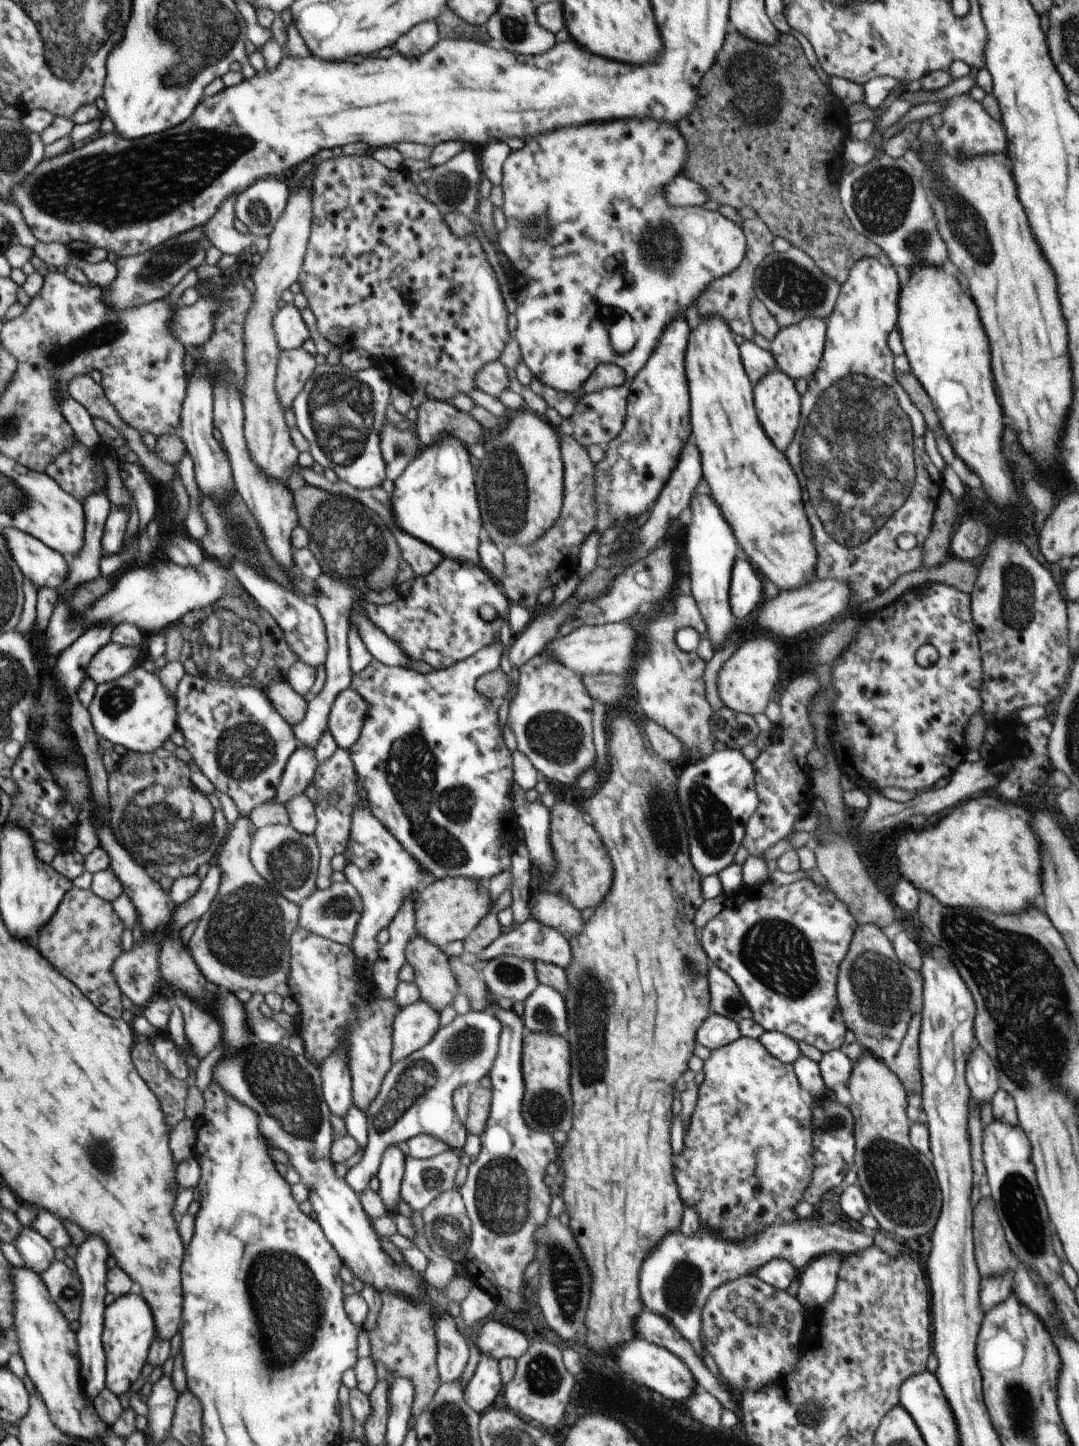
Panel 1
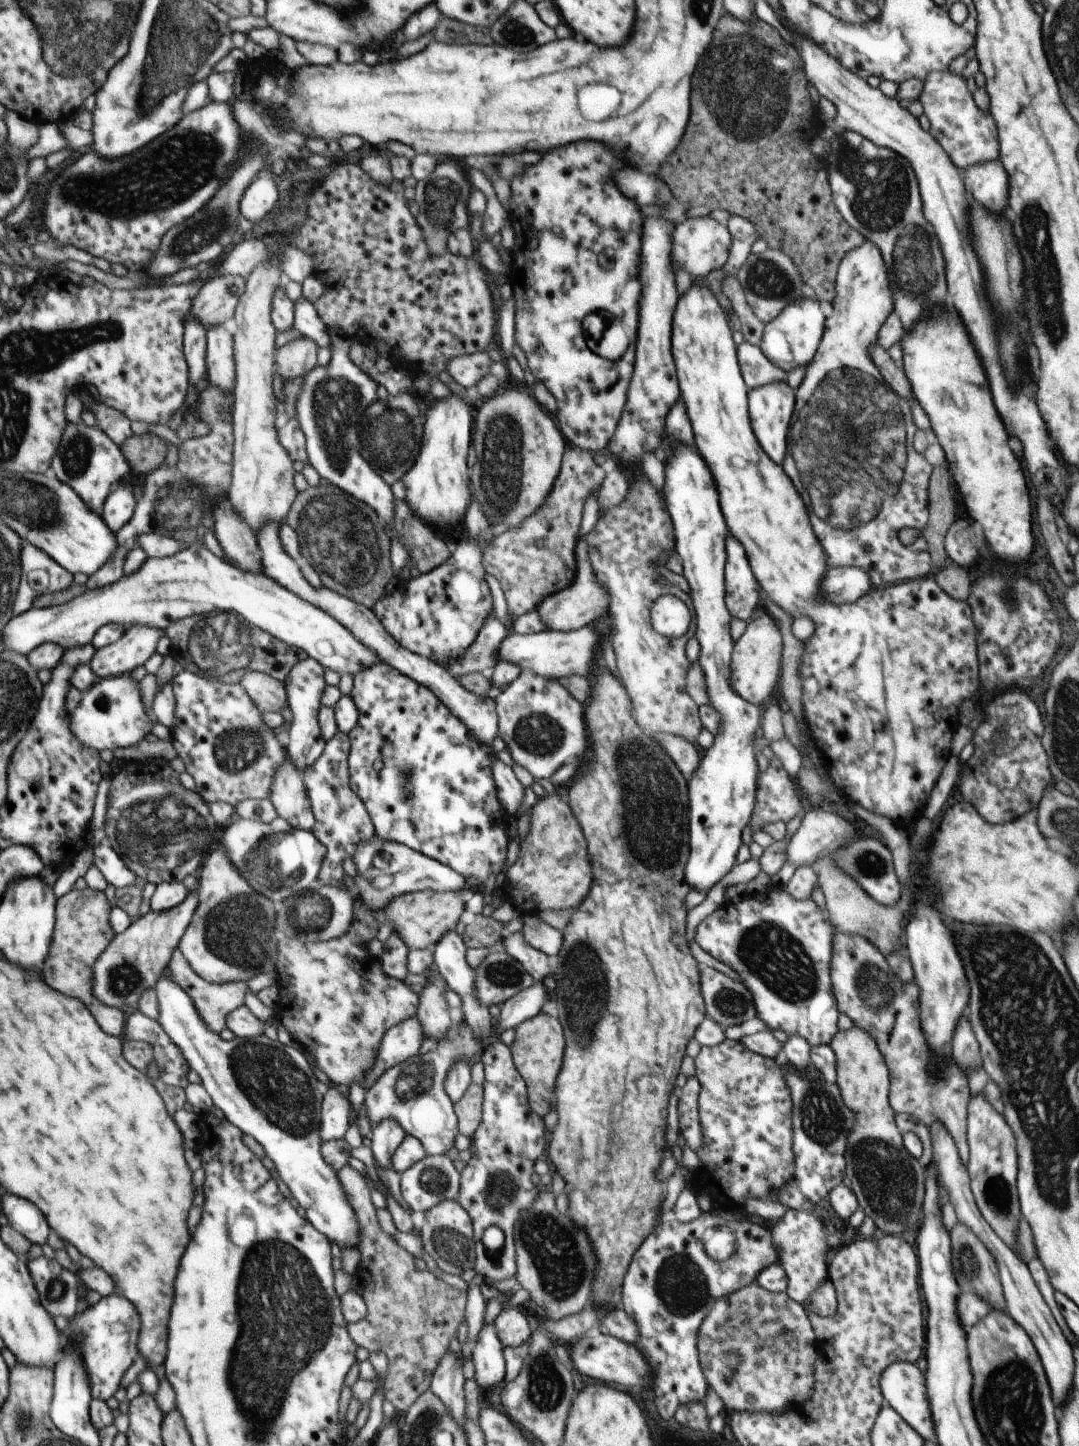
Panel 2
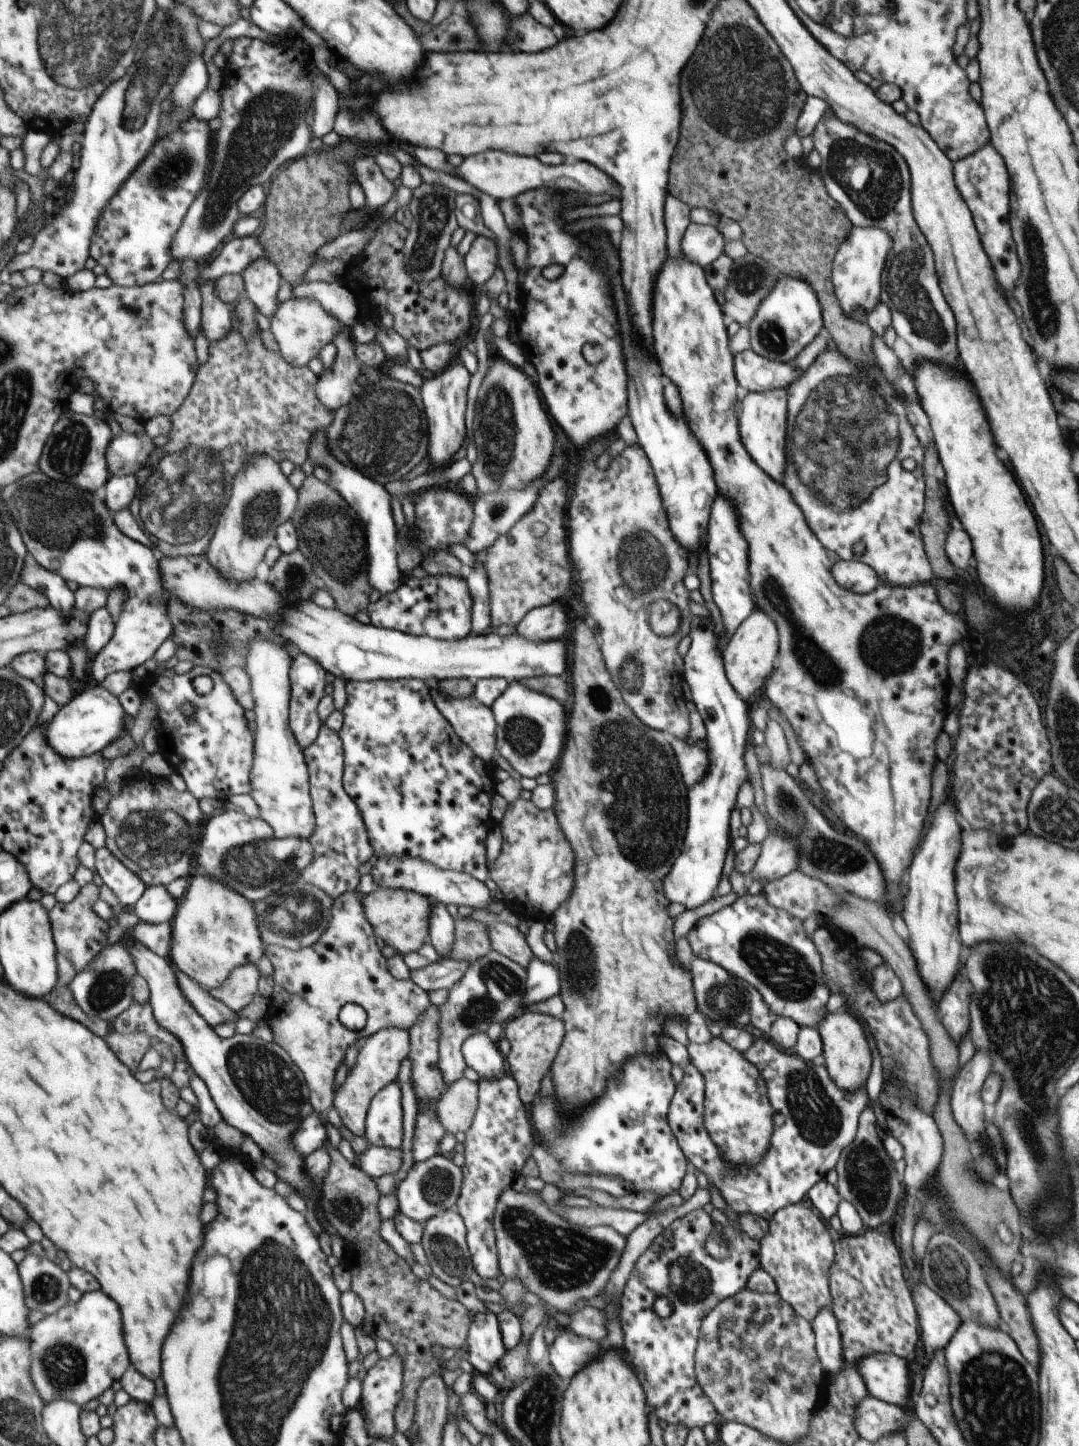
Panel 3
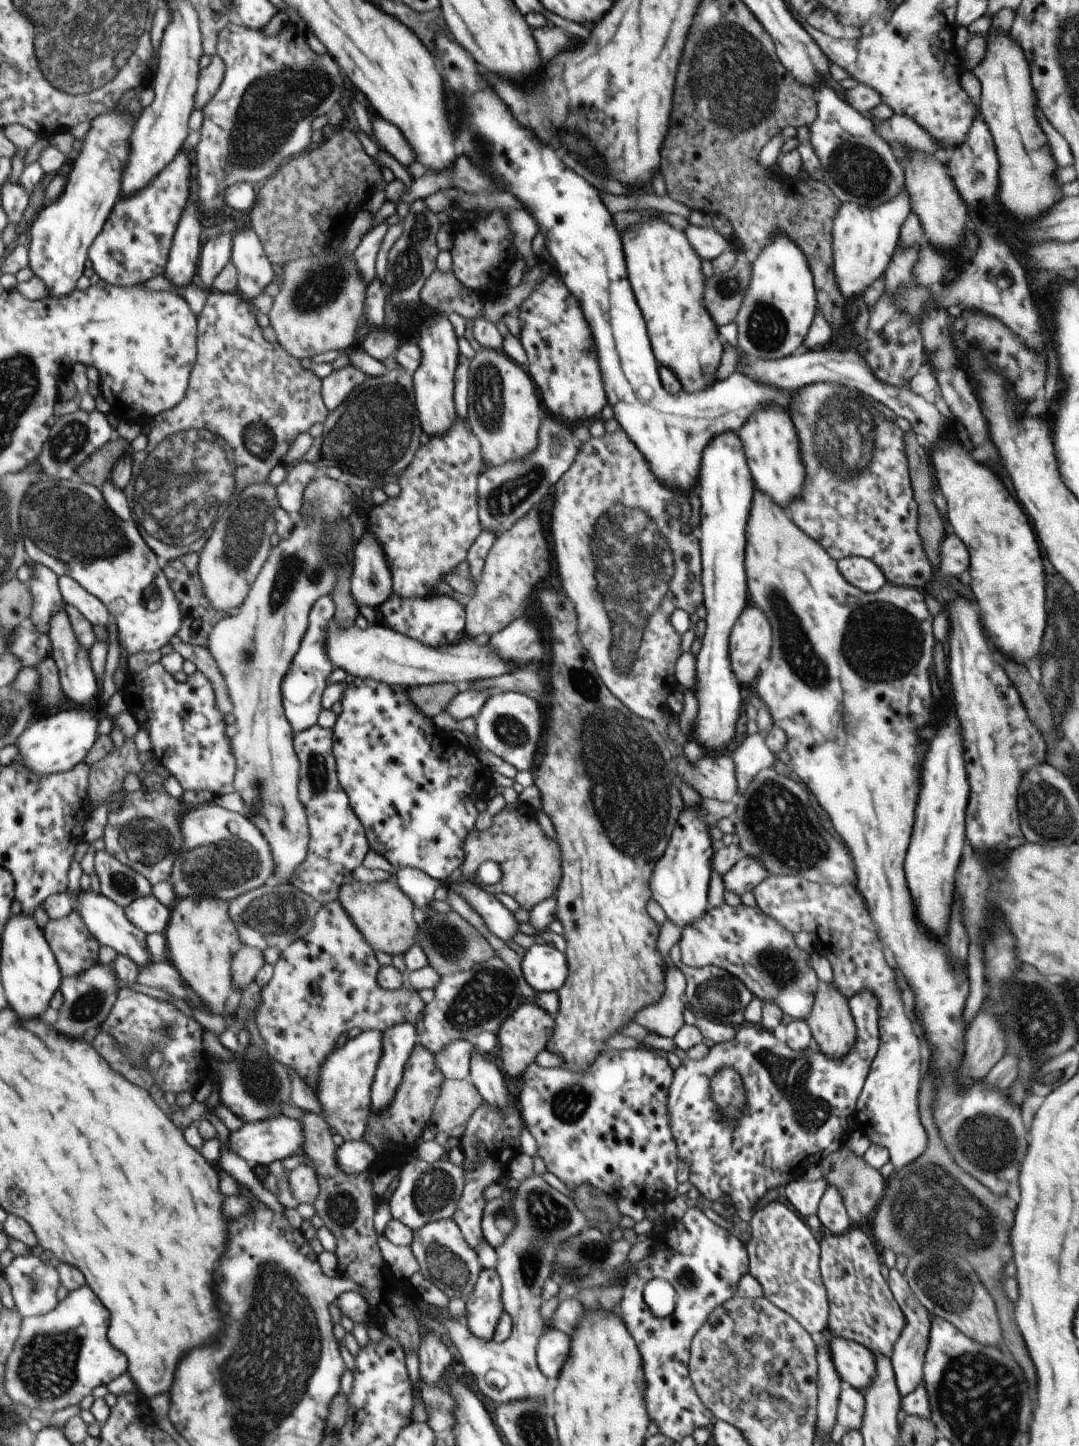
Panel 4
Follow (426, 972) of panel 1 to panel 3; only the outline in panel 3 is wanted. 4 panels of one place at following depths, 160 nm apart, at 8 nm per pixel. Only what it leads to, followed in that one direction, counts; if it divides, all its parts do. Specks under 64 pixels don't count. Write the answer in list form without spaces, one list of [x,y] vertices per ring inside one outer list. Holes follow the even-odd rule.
[[[430,1003],[428,1008],[416,1019],[416,1022],[408,1029],[410,1036],[409,1056],[412,1060],[411,1084],[417,1097],[418,1109],[429,1107],[432,1101],[436,1101],[446,1090],[442,1073],[439,1067],[439,1038],[441,1030],[439,1027],[441,1014],[438,1006]]]

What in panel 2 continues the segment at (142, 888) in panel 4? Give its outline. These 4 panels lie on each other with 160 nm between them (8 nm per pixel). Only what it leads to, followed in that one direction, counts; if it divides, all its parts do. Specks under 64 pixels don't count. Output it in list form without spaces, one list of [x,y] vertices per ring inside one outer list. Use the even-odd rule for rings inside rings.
[[[100,843],[93,845],[93,864],[102,871],[106,880],[116,889],[136,883],[137,875],[126,866],[126,863],[110,846]]]

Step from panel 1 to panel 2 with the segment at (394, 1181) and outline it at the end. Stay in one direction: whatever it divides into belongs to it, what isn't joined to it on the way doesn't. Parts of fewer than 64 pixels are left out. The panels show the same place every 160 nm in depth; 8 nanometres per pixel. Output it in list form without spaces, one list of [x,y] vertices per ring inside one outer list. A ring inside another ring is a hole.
[[[386,1119],[380,1124],[372,1125],[371,1132],[371,1149],[373,1150],[375,1164],[380,1166],[380,1168],[392,1169],[393,1156],[407,1135],[406,1132],[392,1119]]]

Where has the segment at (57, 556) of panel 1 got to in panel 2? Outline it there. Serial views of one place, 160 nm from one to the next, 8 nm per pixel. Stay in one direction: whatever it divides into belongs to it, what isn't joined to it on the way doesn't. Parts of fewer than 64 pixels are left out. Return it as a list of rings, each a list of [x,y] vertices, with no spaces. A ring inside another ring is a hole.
[[[28,541],[23,542],[21,555],[22,584],[20,584],[20,604],[16,604],[16,616],[31,609],[39,593],[60,592],[68,588],[74,578],[72,573]]]

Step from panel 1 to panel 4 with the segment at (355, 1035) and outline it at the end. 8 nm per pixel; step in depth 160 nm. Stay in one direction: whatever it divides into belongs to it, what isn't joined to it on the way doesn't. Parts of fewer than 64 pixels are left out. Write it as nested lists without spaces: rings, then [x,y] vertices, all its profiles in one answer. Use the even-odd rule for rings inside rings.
[[[338,899],[322,905],[314,916],[312,930],[304,938],[298,938],[284,948],[280,959],[274,964],[272,979],[266,986],[261,987],[255,1020],[268,1055],[293,1068],[310,1089],[314,1089],[320,1080],[320,1066],[324,1064],[324,1058],[334,1050],[338,1038],[344,1032],[348,1033],[352,1028],[384,1032],[404,1022],[414,1025],[425,1006],[418,991],[408,984],[394,992],[384,990],[377,979],[380,968],[372,946],[364,940],[360,930],[348,918]]]

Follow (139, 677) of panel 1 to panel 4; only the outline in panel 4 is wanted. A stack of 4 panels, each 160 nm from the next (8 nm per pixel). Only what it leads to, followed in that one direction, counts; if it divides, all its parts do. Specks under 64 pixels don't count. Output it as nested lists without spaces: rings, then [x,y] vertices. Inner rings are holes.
[[[68,704],[55,713],[38,717],[32,726],[26,726],[26,730],[20,732],[14,745],[18,750],[17,758],[28,770],[48,775],[67,772],[83,763],[96,740],[98,740],[96,714],[92,710]]]

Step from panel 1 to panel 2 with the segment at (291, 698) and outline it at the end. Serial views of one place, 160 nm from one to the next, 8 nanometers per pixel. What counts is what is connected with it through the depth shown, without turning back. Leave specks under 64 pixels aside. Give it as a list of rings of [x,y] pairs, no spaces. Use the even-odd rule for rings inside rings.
[[[247,673],[241,678],[240,684],[262,713],[282,714],[284,707],[288,707],[285,684],[276,679],[272,680],[267,674]]]

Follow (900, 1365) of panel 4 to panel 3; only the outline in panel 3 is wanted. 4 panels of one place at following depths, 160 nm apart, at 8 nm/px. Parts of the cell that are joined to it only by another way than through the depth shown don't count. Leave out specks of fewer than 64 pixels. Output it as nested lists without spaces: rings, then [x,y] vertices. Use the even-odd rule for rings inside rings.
[[[918,1279],[911,1295],[923,1330],[926,1359],[929,1359],[935,1350],[945,1348],[964,1321],[952,1305]]]

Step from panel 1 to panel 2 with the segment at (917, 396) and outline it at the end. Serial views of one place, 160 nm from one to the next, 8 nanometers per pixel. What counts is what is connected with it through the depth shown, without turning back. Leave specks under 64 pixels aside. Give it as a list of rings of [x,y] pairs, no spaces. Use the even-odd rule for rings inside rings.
[[[876,344],[869,349],[869,353],[888,386],[892,387],[892,390],[901,398],[912,399],[913,390],[909,378],[903,369],[891,359],[889,352]]]

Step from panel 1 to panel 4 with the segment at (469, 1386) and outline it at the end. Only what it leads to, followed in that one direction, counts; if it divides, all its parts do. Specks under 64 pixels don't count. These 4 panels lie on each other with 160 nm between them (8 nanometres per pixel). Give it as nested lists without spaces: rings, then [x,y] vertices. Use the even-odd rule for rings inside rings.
[[[483,1269],[474,1286],[472,1295],[466,1301],[467,1328],[476,1338],[492,1341],[496,1326],[504,1311],[500,1298],[502,1282],[496,1270]]]

